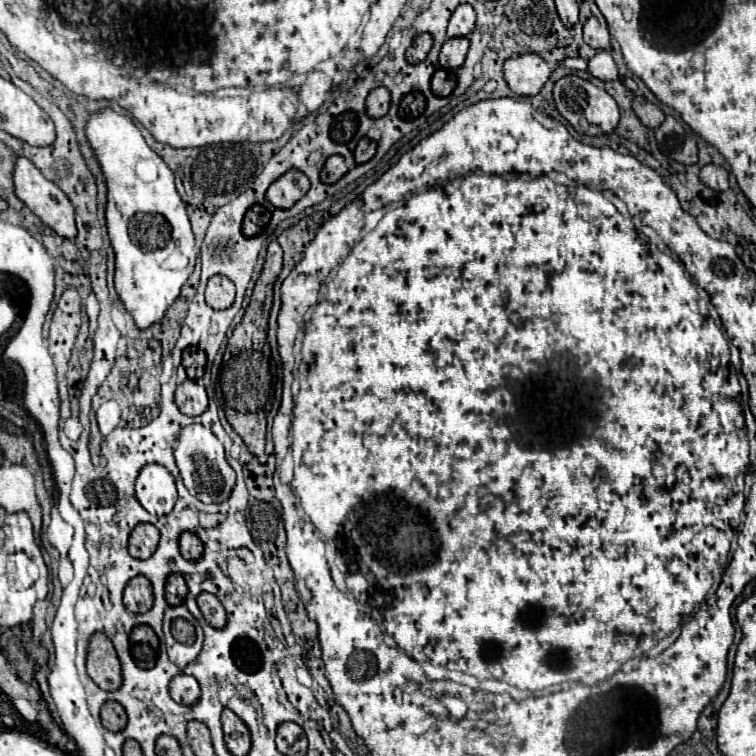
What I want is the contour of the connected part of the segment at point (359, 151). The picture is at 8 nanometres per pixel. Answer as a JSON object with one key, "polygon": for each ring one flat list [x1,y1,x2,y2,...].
{"polygon":[[364,137,364,139,358,143,356,151,354,151,354,161,356,161,358,165,362,165,362,163,370,161,370,159,374,157,374,153,376,153,376,141]]}

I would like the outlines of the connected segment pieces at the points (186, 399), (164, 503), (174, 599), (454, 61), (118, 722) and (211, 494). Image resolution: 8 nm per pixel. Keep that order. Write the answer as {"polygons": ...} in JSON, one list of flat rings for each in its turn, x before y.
{"polygons":[[[186,379,182,385,176,387,176,405,188,417,198,417,208,409,208,397,202,383]],[[158,463,146,465,136,479,136,497,150,515,164,517,172,513,174,501,178,499,174,477]],[[170,575,166,581,166,601,168,605,182,605,188,595,188,585,182,575]],[[466,37,448,39,440,51,440,67,448,69,448,71,456,71,458,67,462,67,466,53,468,53,468,39]],[[114,701,104,703,100,715,102,715,102,725,108,731,118,733,118,731,122,731,126,727,126,721,128,719,126,719,126,711,124,711,124,707,120,703,114,703]],[[200,423,184,427,178,435,178,447,174,449,174,457,176,457,176,465,180,469,182,481,184,481,186,489,190,491,190,495,198,497,206,505,210,505,214,501,222,503,230,497,230,493,234,489,236,473,230,467,230,463,226,461,222,443,210,429,206,429]]]}

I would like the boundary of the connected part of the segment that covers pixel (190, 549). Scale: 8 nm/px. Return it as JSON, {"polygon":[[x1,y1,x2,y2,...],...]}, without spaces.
{"polygon":[[186,531,180,535,180,553,186,561,198,561,204,553,204,545,194,533]]}

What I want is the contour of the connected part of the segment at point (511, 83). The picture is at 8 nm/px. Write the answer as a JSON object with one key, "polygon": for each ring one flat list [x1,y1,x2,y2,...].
{"polygon":[[536,53,518,55,504,63,504,79,508,87,522,97,538,95,552,71,554,69]]}

